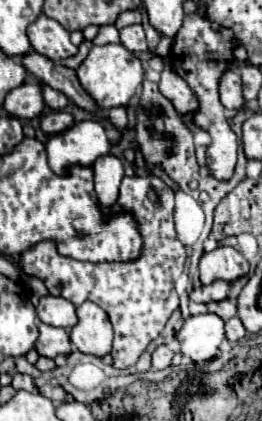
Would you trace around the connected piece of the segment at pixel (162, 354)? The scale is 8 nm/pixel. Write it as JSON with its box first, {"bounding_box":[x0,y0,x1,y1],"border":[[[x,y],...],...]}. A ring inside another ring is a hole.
{"bounding_box":[152,346,174,370],"border":[[[158,346],[154,352],[152,352],[152,366],[156,370],[164,370],[170,366],[170,360],[172,360],[174,352],[168,348],[168,346]]]}

